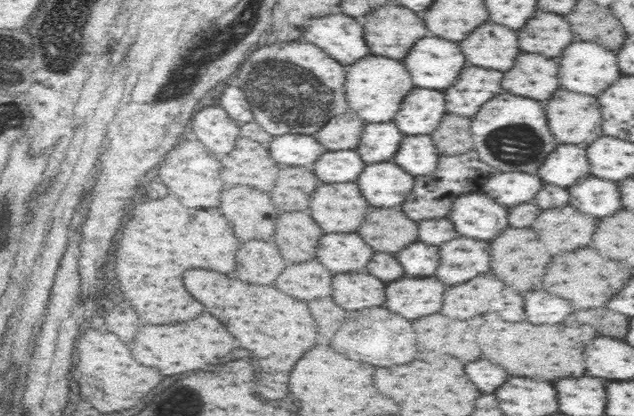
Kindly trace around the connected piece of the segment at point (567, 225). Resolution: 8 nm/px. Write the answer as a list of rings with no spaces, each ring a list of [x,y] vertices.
[[[575,206],[554,207],[542,209],[532,228],[552,254],[560,254],[590,244],[596,232],[596,218],[582,214]]]

